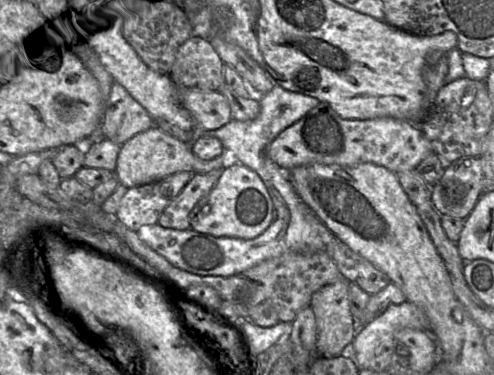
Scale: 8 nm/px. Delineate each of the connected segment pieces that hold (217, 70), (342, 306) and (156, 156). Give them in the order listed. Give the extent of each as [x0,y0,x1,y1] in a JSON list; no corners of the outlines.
[[168,36,224,91],[310,278,355,358],[115,125,225,188]]

